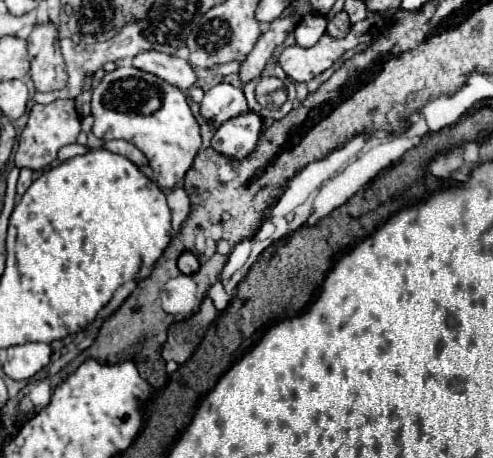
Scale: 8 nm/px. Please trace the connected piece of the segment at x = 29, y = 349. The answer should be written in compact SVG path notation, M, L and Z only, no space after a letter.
M27 342L27 344L7 348L7 358L3 368L5 374L13 380L29 380L49 364L49 358L51 358L49 344Z

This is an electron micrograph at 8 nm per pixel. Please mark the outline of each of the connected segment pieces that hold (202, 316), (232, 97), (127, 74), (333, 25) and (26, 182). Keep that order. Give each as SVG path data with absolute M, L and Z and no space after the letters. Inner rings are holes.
M207 296L201 302L201 308L197 314L171 324L169 328L169 336L167 342L163 346L163 360L175 360L177 364L183 364L193 350L199 346L199 342L203 340L209 324L215 320L217 316L217 308L213 306L213 300ZM187 350L187 354L185 354Z
M221 82L213 86L209 92L205 92L205 98L201 102L201 114L215 126L219 128L223 122L227 122L231 116L245 114L247 100L241 88Z
M131 66L105 74L101 84L93 90L91 112L95 116L93 134L101 140L123 138L135 144L145 154L159 188L175 188L193 166L193 158L201 148L201 128L185 94L165 80ZM145 108L157 110L147 114Z
M341 10L335 18L329 20L329 24L327 24L327 34L329 34L329 36L335 36L335 38L343 38L343 36L349 32L349 28L351 28L349 16L347 16L347 12Z
M23 168L21 176L19 176L19 182L17 182L17 196L23 196L25 190L31 186L31 182L33 182L33 170L31 168Z

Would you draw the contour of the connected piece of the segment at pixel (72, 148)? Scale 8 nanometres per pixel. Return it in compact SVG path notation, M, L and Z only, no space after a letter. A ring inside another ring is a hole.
M67 144L67 146L63 146L63 148L59 150L59 160L65 162L65 160L69 160L69 158L73 158L73 156L87 154L87 152L89 152L89 148L83 146L83 144Z

